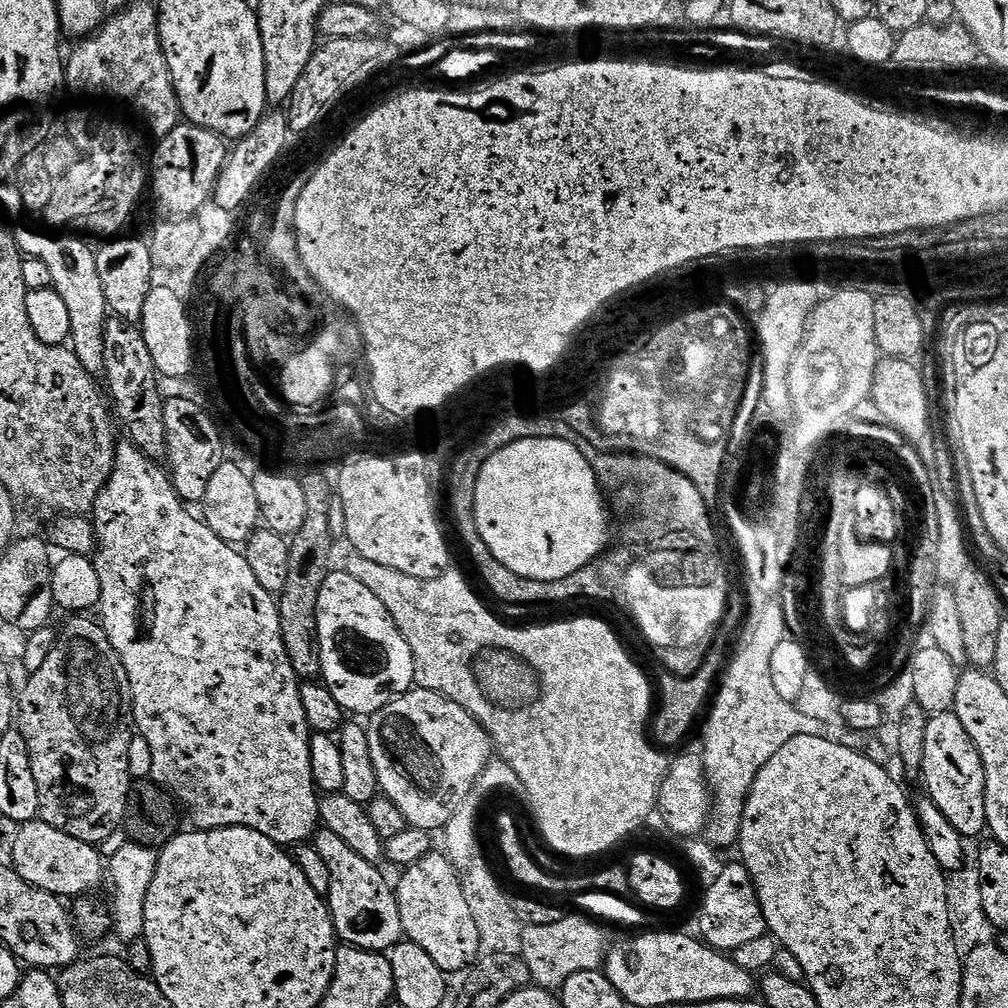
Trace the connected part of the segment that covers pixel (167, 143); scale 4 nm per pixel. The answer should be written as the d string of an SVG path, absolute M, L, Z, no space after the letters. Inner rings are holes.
M181 122L174 130L170 130L170 134L159 137L156 146L156 153L153 156L151 153L150 156L150 196L152 192L152 200L156 203L157 210L165 212L164 216L168 218L195 217L215 197L216 183L228 160L229 141L214 130L206 130L197 124Z

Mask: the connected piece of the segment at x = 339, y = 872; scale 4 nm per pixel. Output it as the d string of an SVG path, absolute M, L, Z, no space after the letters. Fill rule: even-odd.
M321 827L314 837L316 852L328 871L326 903L332 913L332 926L336 935L349 948L361 948L367 952L387 954L404 936L402 914L398 914L398 902L393 885L379 871L377 865L366 862L354 854L350 846L329 828Z

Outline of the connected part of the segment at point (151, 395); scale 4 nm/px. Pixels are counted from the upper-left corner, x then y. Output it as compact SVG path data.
M113 315L104 327L104 370L108 376L106 392L114 405L119 423L129 432L131 443L142 449L149 458L160 462L168 455L166 422L164 421L165 397L161 393L161 381L150 358L150 346L146 346L139 323L124 321Z

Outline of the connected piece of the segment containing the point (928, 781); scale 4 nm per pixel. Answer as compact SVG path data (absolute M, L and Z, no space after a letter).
M955 711L929 715L926 726L925 757L921 766L922 781L928 787L926 796L933 800L947 821L964 838L985 835L988 827L986 818L986 774L982 758L966 734L966 726L958 722Z

